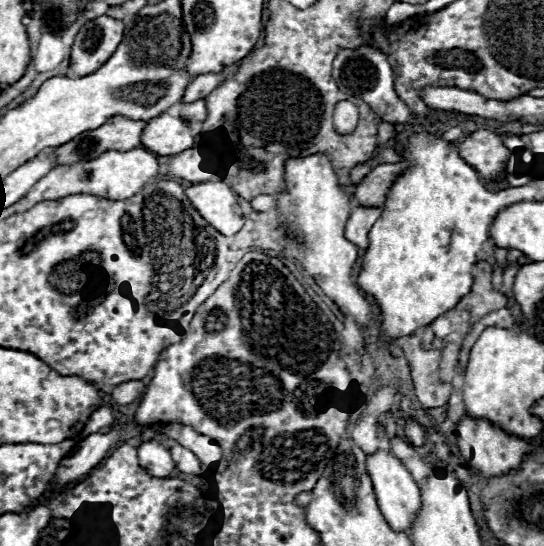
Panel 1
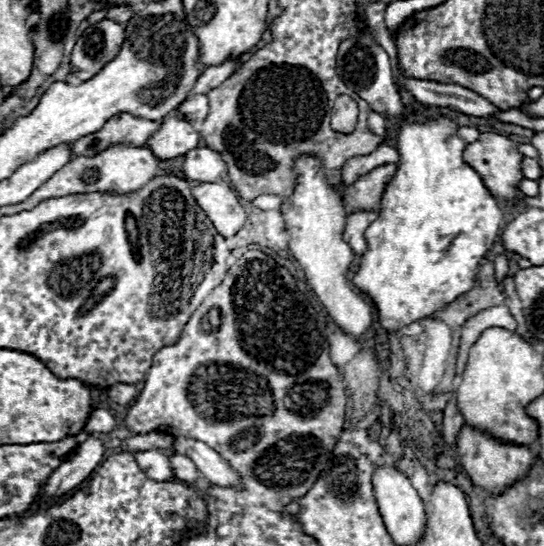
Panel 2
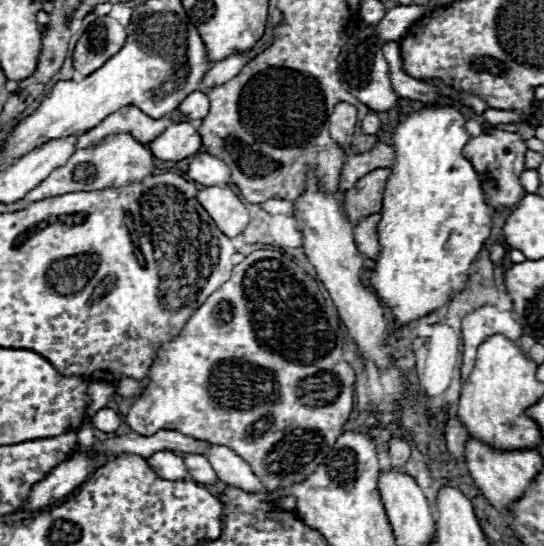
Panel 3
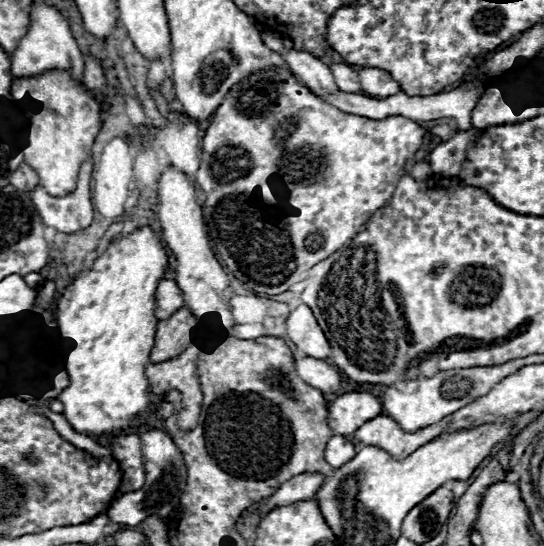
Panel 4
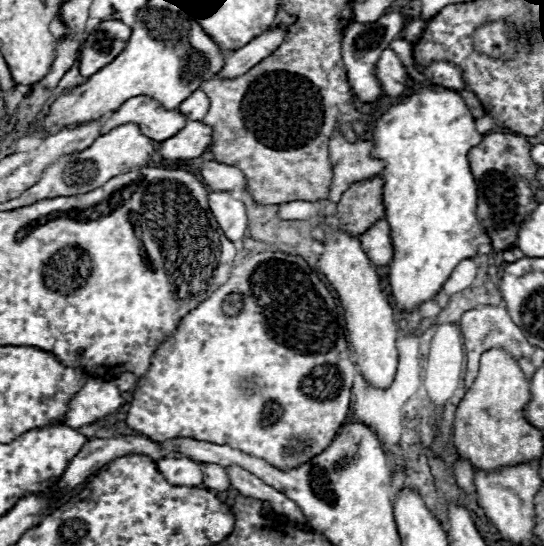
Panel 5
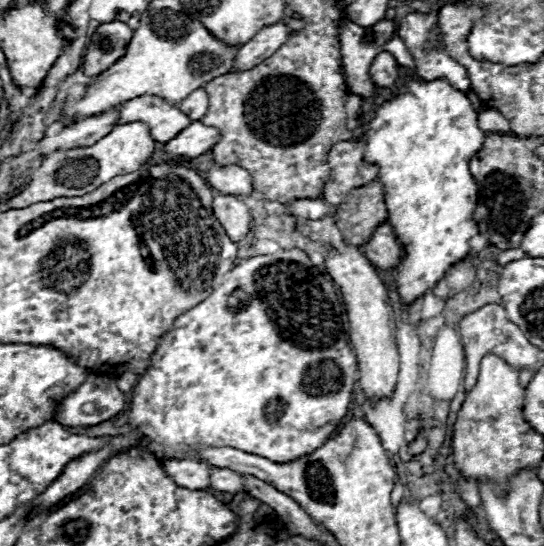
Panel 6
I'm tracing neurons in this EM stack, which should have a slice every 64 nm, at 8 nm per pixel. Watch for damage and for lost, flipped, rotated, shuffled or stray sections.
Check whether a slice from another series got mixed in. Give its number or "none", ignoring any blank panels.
none

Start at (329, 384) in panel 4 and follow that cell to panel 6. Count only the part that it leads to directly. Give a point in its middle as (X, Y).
(232, 180)

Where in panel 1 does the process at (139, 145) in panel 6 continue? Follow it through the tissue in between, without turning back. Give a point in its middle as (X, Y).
(116, 175)

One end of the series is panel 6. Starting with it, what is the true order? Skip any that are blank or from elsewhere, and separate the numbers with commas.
6, 5, 4, 3, 2, 1

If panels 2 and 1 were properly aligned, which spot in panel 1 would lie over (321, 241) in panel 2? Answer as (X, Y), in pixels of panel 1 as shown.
(328, 242)

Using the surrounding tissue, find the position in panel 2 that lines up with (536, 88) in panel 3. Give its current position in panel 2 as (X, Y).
(532, 88)

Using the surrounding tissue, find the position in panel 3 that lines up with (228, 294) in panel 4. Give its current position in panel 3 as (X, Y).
(311, 247)

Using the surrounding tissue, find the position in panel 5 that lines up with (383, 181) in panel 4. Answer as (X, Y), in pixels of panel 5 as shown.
(163, 371)

